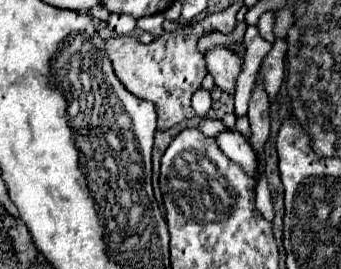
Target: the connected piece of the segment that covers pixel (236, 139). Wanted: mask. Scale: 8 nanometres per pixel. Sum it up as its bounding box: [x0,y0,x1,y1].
[216,131,258,179]

